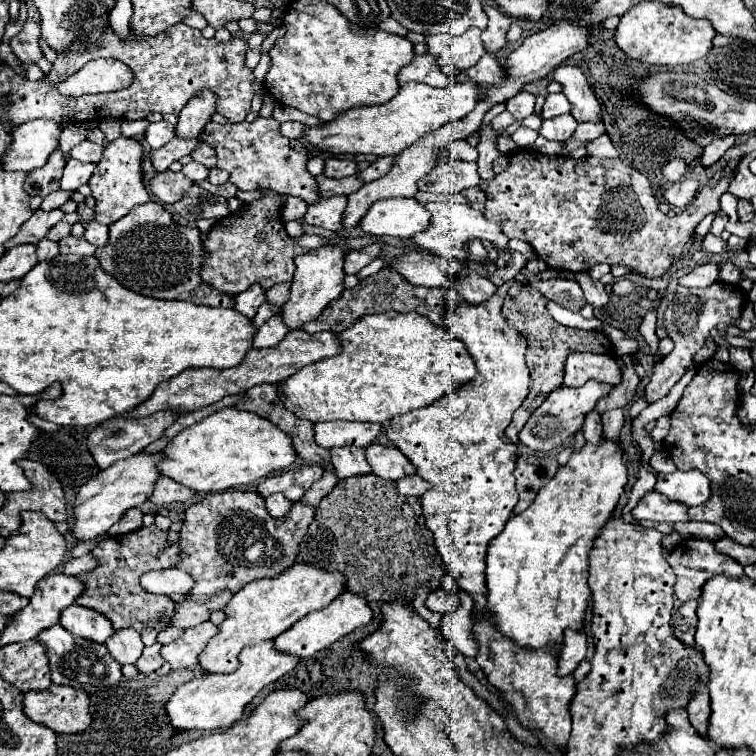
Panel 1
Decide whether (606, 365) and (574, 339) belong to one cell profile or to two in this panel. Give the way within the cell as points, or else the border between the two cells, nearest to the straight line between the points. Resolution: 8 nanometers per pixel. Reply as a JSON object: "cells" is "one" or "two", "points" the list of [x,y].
{"cells":"two","points":[[563,385],[564,364],[566,358],[572,352],[595,352],[600,354],[611,354],[612,356],[615,356]]}

